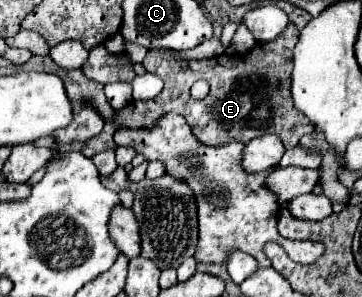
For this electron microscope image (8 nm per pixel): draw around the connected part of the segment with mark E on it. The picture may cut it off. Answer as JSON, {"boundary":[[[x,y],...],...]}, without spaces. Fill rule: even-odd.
{"boundary":[[[289,22],[287,30],[267,44],[257,44],[247,54],[235,54],[241,58],[209,58],[209,60],[195,60],[195,62],[179,62],[177,58],[169,58],[167,50],[151,50],[143,66],[145,70],[163,78],[165,86],[163,92],[151,100],[137,100],[125,106],[115,114],[111,122],[105,124],[99,136],[87,140],[83,146],[83,154],[89,158],[105,152],[115,150],[113,134],[117,126],[127,128],[155,128],[159,118],[167,112],[181,114],[193,130],[193,136],[205,146],[223,146],[229,142],[243,142],[249,144],[251,138],[261,134],[275,134],[283,140],[285,148],[291,150],[297,146],[299,138],[313,132],[313,124],[301,114],[297,108],[275,108],[275,106],[293,106],[289,94],[289,78],[293,68],[293,48],[297,44],[297,28]],[[199,80],[207,80],[211,90],[203,100],[193,100],[189,88]],[[275,82],[281,84],[281,92],[275,92]]]}

